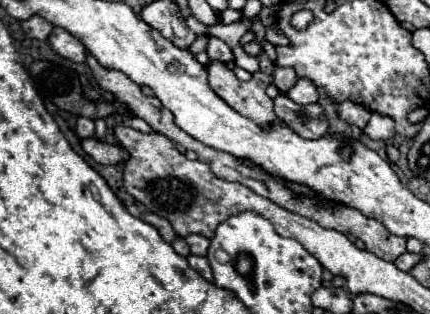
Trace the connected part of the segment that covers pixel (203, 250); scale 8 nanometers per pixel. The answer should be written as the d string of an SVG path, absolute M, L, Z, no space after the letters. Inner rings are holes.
M189 234L189 236L185 238L185 242L189 244L189 248L191 248L193 254L197 254L197 256L205 256L205 254L207 254L209 240L207 240L205 236L201 236L201 234Z

